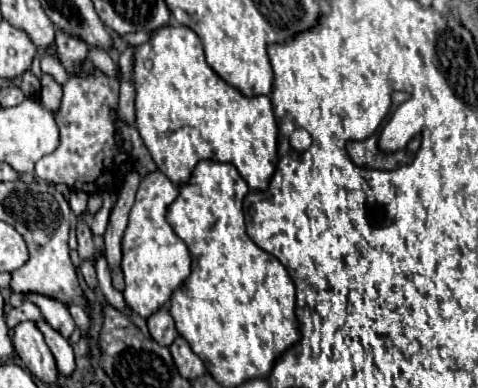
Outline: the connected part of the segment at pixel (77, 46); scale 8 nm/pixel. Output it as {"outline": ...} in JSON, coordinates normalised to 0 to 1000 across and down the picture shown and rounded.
{"outline":[[[121,75],[117,80],[117,121],[121,121],[121,147],[126,147],[126,162],[134,168],[134,178],[142,188],[155,188],[155,178],[180,157],[180,142],[184,142],[184,116],[163,101],[163,95],[151,95],[142,80],[134,75]]]}

